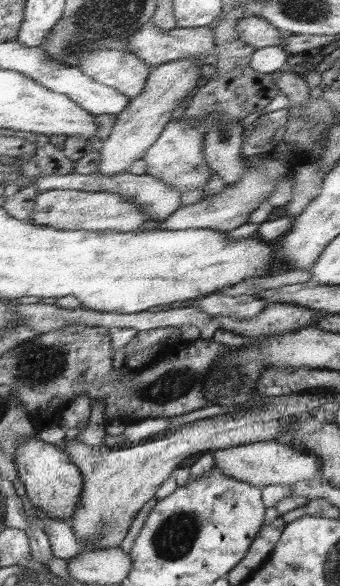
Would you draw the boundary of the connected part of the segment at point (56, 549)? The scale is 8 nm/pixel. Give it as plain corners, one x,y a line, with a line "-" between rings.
41,511
36,512
37,518
45,523
44,532
49,538
49,545
55,556
66,560
87,551
86,541
82,541
82,538
74,533
70,521
49,519

